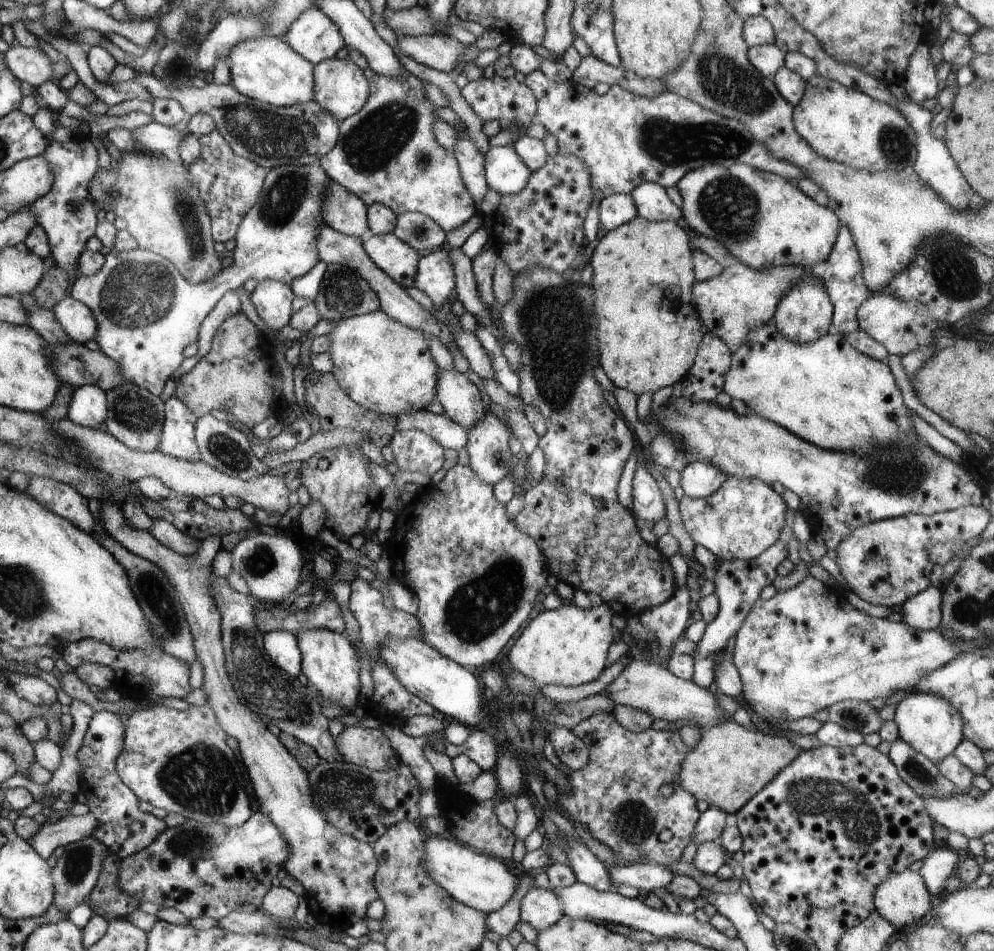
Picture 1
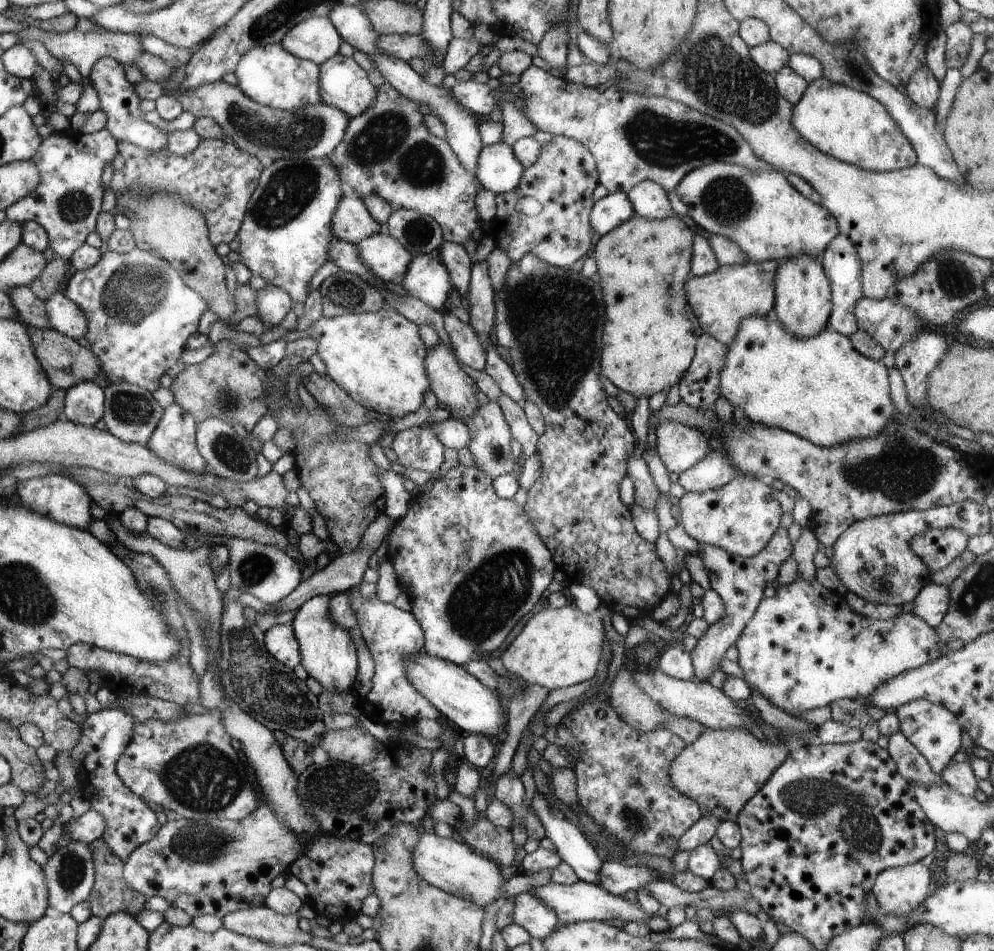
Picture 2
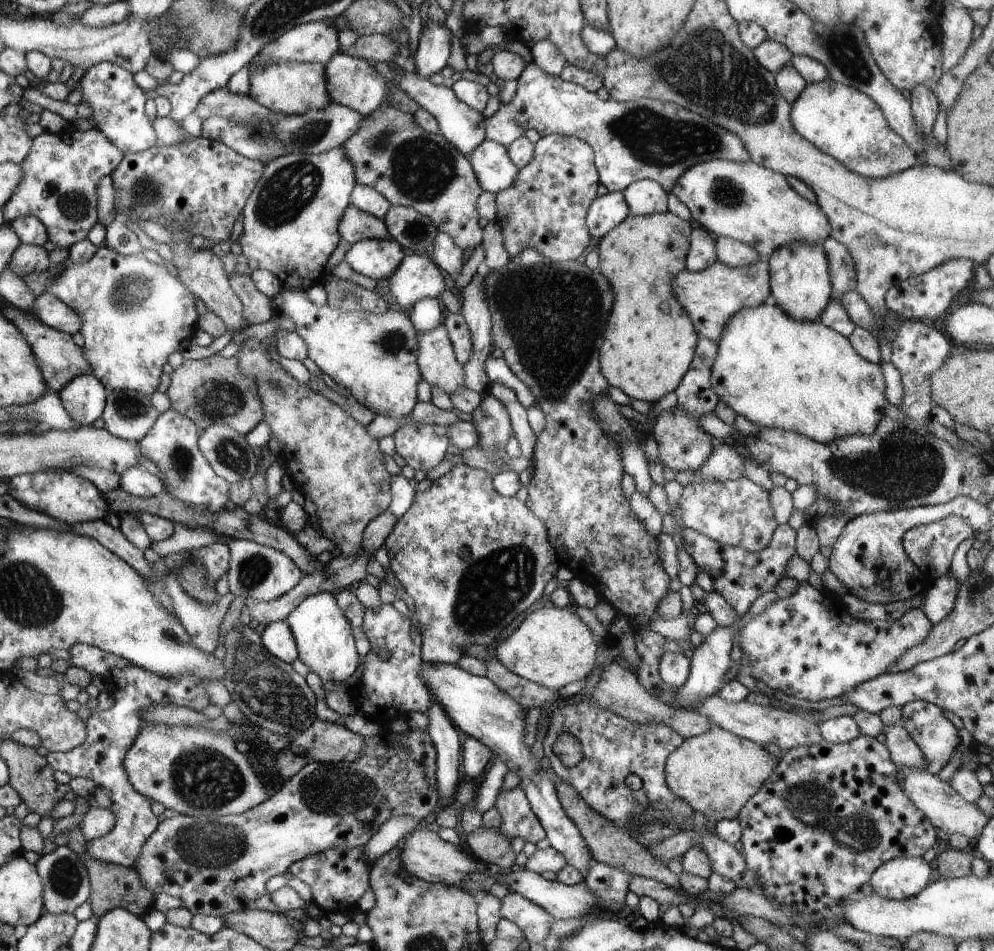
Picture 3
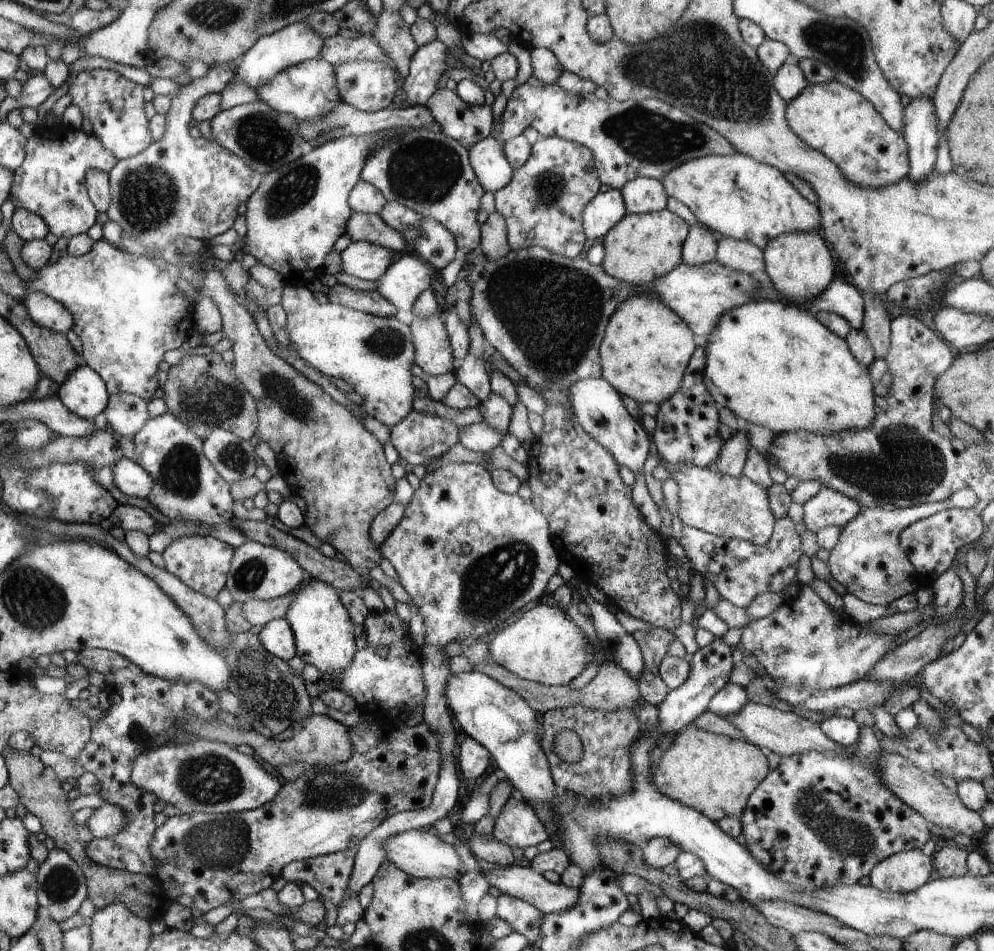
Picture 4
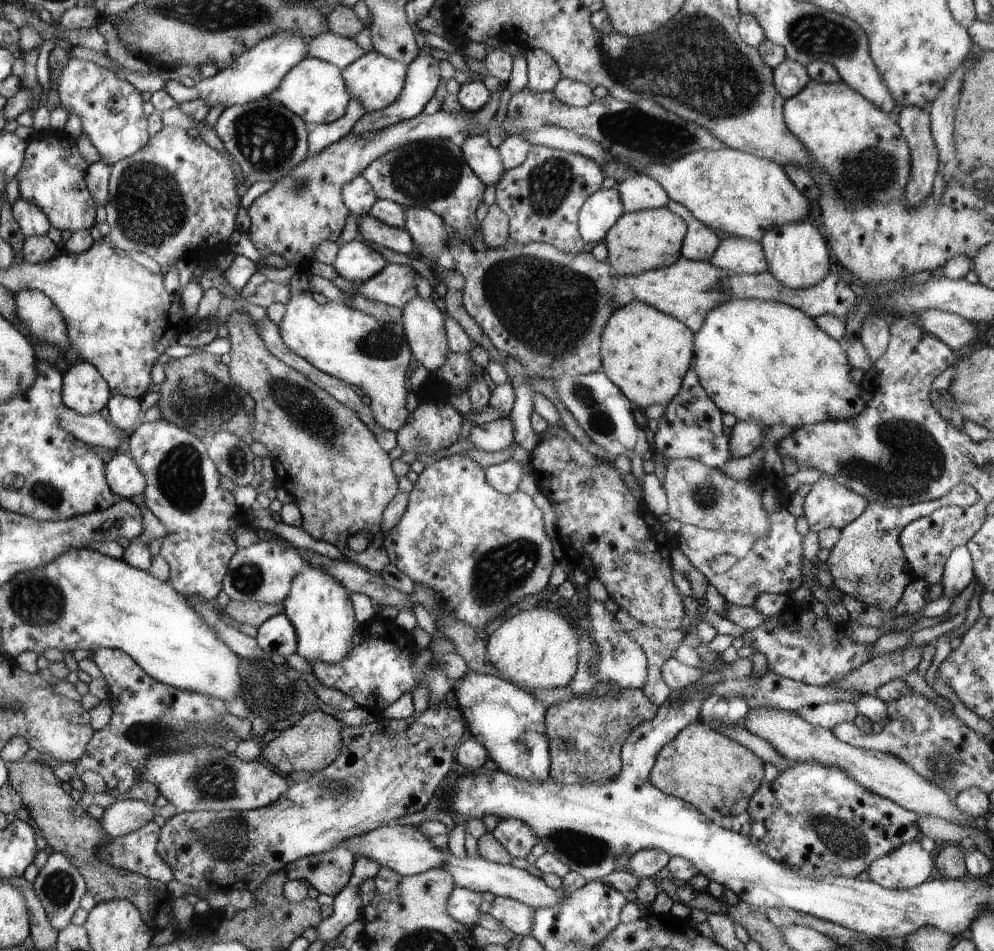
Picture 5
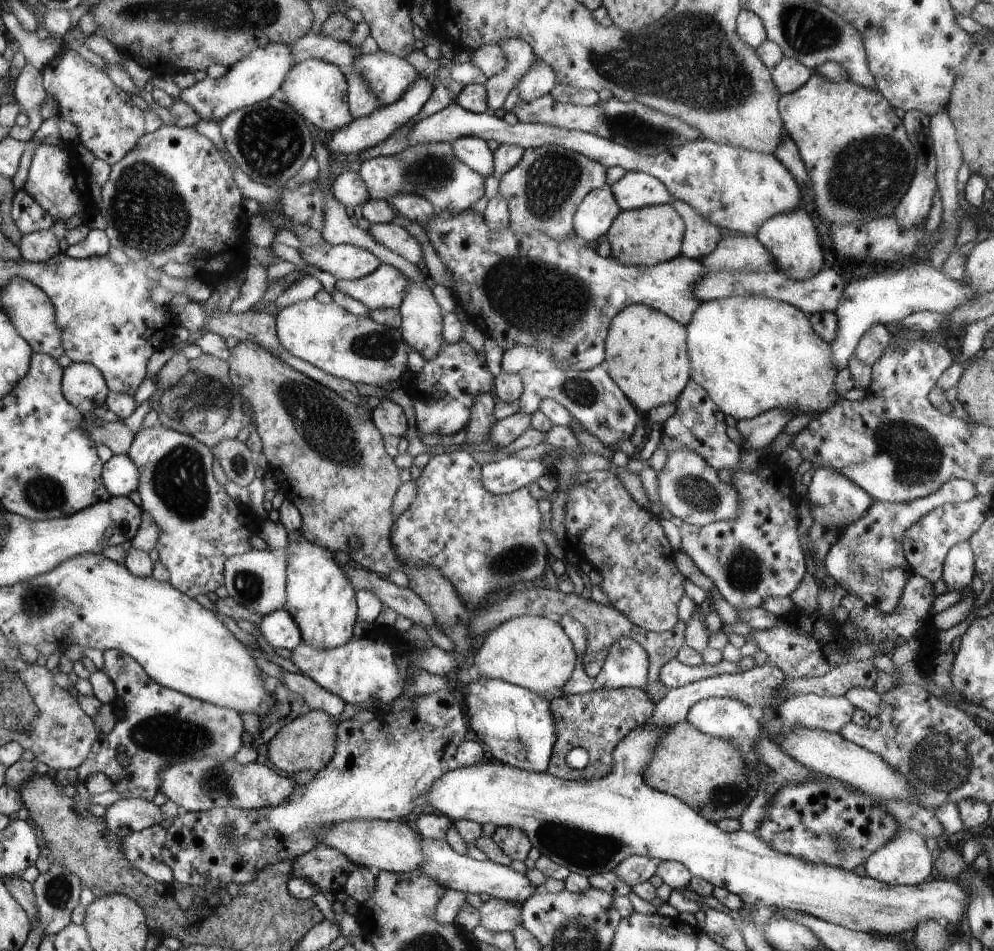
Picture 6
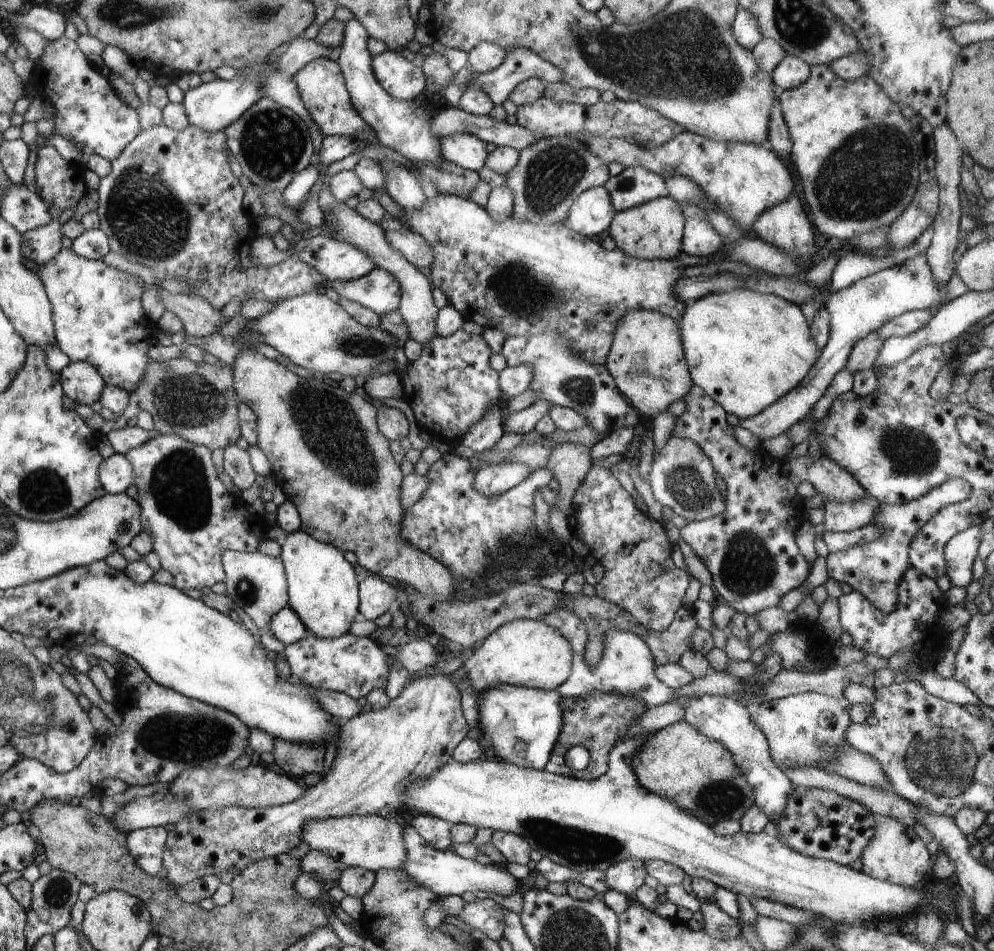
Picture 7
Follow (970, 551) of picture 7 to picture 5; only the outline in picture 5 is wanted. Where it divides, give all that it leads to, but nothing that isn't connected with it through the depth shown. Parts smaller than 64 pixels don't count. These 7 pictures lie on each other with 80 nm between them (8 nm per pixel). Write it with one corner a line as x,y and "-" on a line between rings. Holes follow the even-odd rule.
965,545
958,546
948,556
948,561
943,569
942,586
944,598
957,598
962,591
972,582
974,577
974,564
970,550

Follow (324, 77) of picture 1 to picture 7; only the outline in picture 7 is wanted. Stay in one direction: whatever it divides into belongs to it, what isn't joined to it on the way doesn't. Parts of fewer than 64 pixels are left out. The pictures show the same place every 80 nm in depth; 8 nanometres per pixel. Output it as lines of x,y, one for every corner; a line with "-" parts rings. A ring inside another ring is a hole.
385,51
373,57
371,66
382,89
394,99
410,101
425,92
423,70
401,53

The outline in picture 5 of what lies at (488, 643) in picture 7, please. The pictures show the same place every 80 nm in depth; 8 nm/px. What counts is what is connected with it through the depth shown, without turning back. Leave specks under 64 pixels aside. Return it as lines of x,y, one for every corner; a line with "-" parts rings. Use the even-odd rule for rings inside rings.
539,605
532,610
515,612
495,625
486,636
484,660
498,670
502,679
532,693
567,686
576,674
580,653
573,623
573,618
568,620
560,612

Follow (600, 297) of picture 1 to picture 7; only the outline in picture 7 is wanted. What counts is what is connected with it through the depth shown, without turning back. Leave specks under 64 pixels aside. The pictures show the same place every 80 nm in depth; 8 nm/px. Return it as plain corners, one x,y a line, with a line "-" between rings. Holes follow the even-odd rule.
663,197
644,205
618,211
614,216
608,234
616,243
616,249
628,257
654,261
666,261
680,256
682,251
685,217
681,205
672,197
-
649,309
628,311
617,323
605,366
616,387
640,416
654,418
656,415
665,412
674,402
683,399
688,394
688,390
694,385
683,352
679,325
672,318

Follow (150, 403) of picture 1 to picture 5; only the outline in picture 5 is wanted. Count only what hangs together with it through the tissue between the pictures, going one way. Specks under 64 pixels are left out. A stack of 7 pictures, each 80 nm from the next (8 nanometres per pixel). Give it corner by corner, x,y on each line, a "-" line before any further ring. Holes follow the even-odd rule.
112,395
106,404
104,414
110,416
108,421
114,426
130,433
140,426
138,420
143,418
141,401
135,397

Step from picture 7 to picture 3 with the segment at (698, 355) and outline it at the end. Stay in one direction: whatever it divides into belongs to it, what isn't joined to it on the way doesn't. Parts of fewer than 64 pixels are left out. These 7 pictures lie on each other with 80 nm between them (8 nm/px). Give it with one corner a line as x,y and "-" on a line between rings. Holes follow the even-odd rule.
764,303
733,315
717,345
711,379
719,400
760,429
792,431
828,444
845,436
872,434
885,417
885,406
889,402
884,396
881,363
862,358
848,337
820,321
798,322
782,313
776,305

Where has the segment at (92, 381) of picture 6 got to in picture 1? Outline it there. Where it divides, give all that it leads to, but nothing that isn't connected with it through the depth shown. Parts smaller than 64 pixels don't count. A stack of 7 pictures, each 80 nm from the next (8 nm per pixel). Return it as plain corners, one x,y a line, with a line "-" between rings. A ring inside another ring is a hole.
82,385
74,389
67,418
78,426
98,429
107,412
107,392
94,385

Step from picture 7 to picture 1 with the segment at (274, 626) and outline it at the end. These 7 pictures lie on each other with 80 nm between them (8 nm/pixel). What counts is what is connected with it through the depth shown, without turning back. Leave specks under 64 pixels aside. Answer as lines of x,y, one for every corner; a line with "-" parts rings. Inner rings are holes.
272,631
262,639
266,654
278,669
292,678
298,678
302,670
302,651
298,638
286,631

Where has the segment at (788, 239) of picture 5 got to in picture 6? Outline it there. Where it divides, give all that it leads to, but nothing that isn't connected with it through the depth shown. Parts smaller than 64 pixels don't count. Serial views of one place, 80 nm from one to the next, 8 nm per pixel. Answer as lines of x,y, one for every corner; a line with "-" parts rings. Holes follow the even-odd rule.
801,208
790,210
784,214
776,214
760,226
755,238
776,258
778,271
794,280
808,280
821,272
822,264
825,265
824,252
820,246
816,228
810,216

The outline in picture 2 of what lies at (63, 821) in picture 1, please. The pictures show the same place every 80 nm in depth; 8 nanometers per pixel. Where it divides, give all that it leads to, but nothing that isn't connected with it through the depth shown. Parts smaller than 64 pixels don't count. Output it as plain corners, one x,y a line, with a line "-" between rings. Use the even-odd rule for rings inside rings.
91,808
75,820
61,825
62,835
72,841
91,843
101,838
106,823
103,816

